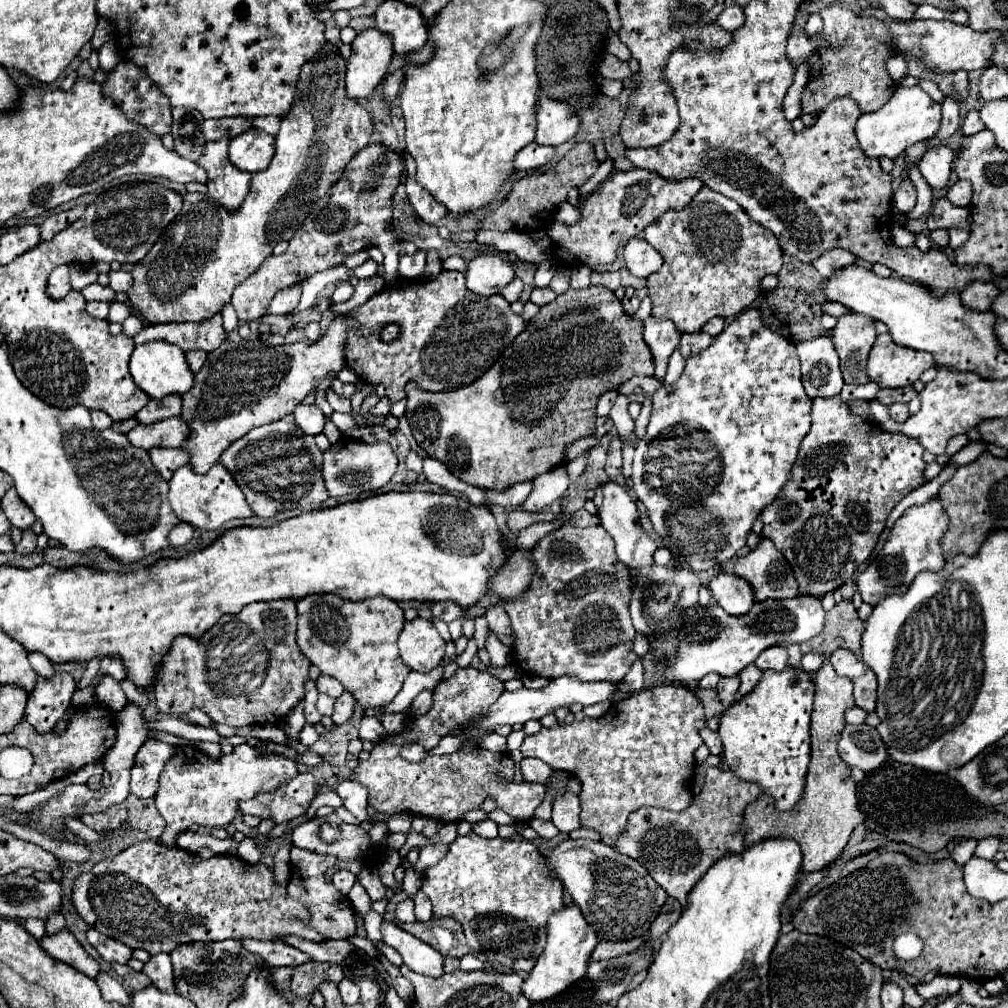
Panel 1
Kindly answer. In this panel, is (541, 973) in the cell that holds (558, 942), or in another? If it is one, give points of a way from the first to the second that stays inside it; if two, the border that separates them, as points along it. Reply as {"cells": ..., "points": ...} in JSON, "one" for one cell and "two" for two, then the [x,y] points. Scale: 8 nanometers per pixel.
{"cells":"one","points":[[551,957]]}

